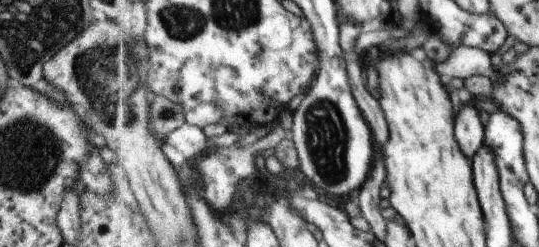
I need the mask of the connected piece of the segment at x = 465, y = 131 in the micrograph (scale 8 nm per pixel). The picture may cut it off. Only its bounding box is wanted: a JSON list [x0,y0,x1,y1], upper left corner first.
[456,97,486,159]

